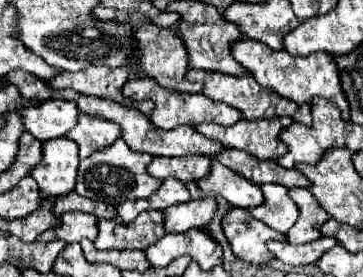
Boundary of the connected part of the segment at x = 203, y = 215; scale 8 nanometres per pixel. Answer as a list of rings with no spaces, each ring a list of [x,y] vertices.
[[[213,196],[175,204],[175,206],[169,206],[167,210],[163,210],[165,228],[167,228],[167,232],[187,232],[191,228],[207,230],[215,212],[217,212],[217,202]]]

